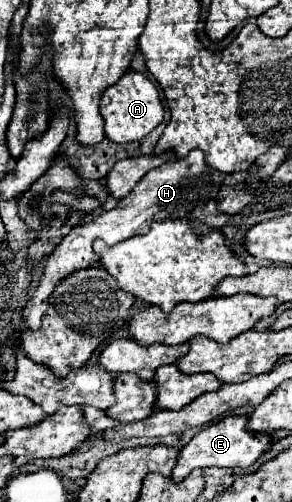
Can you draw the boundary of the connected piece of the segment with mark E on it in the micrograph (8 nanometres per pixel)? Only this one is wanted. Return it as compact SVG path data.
M225 416L219 422L209 424L207 428L197 432L195 438L185 448L179 450L179 458L171 472L171 480L175 484L179 484L195 468L203 470L203 468L235 468L235 466L247 468L247 466L251 466L271 446L271 438L269 438L269 434L259 434L259 432L247 430L245 424L247 424L245 416Z

